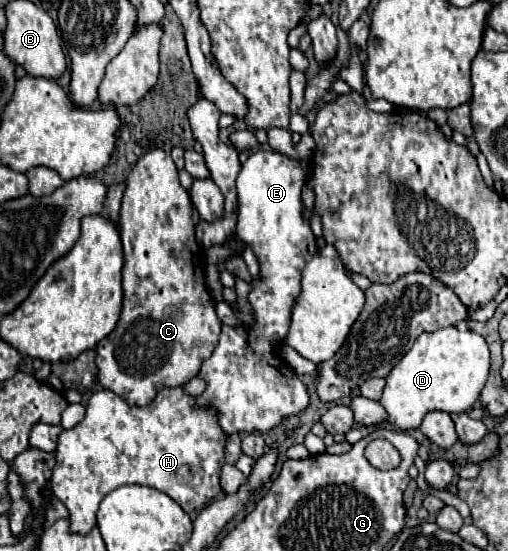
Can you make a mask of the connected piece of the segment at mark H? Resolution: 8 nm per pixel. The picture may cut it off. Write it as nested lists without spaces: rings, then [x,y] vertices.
[[[165,387],[157,393],[157,397],[145,405],[135,407],[121,399],[117,393],[109,389],[95,391],[87,403],[85,419],[79,421],[73,429],[65,429],[59,433],[57,449],[55,449],[55,467],[51,477],[53,495],[67,507],[69,511],[69,531],[73,533],[89,533],[95,527],[95,513],[101,499],[121,487],[121,485],[147,485],[159,489],[161,493],[169,495],[173,501],[185,509],[185,513],[193,513],[205,507],[213,497],[221,493],[219,487],[219,471],[225,463],[223,447],[227,435],[223,433],[217,421],[217,409],[205,407],[197,409],[195,397],[187,395],[183,387]]]

